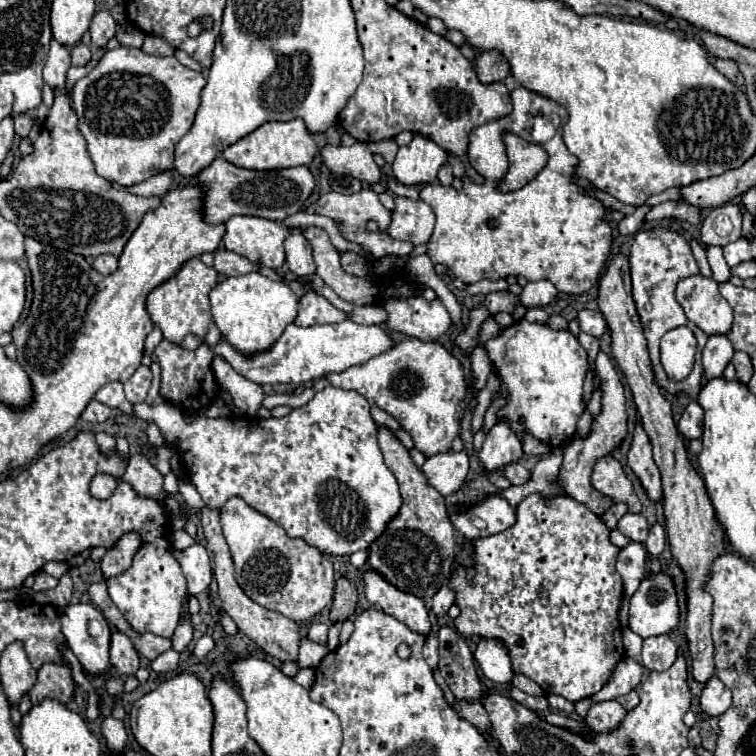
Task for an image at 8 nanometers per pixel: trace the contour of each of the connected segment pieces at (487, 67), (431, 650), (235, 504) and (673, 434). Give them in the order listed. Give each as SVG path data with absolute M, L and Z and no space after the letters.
M485 50L477 56L475 70L477 70L477 78L483 84L491 84L491 82L505 80L505 76L509 74L509 64L507 64L505 56L501 56L501 52Z
M431 632L429 636L427 636L427 642L425 642L425 652L423 652L423 656L425 656L425 660L427 660L427 664L435 670L437 668L437 636Z
M239 496L229 498L225 506L219 508L219 514L223 536L235 562L235 578L253 602L283 614L293 622L305 622L331 606L335 576L333 564L323 552L309 546L303 538L287 536L281 524L253 510Z
M613 256L611 264L607 266L607 272L603 274L599 282L599 296L597 304L601 314L605 316L609 328L611 328L611 352L617 360L619 368L623 370L627 384L631 386L637 412L641 416L643 428L651 440L653 446L653 458L655 464L661 470L661 482L663 482L663 508L665 508L665 528L667 538L671 544L671 554L679 562L679 568L685 574L685 594L687 594L687 618L685 618L685 638L689 644L689 656L691 656L691 668L693 678L701 684L705 684L713 672L713 640L711 640L711 606L713 598L703 592L703 584L709 576L709 564L725 552L725 534L715 518L713 504L707 496L703 478L699 472L691 466L687 458L687 448L683 442L683 436L677 430L677 424L673 420L671 402L661 394L661 388L655 384L655 374L651 368L649 352L647 352L647 340L643 334L643 326L635 308L635 300L631 294L631 278L629 278L629 260L627 256Z

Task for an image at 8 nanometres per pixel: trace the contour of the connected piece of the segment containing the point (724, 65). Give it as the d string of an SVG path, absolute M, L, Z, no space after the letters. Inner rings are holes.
M715 58L715 62L713 62L713 66L723 74L723 76L727 76L731 82L735 80L735 76L737 76L737 72L739 72L739 68L737 68L737 64L733 62L733 60L723 60L723 58Z

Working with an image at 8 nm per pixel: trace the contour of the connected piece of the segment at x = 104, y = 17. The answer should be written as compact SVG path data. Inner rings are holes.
M101 10L93 16L93 22L91 22L91 42L99 48L105 48L107 42L111 38L115 38L115 30L117 30L117 24L115 20L111 18L111 14L107 10Z

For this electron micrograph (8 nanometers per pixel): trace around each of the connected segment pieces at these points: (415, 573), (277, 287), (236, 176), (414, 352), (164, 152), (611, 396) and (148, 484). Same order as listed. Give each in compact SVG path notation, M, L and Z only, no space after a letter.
M379 426L379 448L385 456L387 468L399 482L403 506L397 518L393 518L387 530L369 548L369 568L381 572L385 580L401 588L403 592L419 598L433 598L443 582L451 576L457 548L457 532L449 520L449 512L443 496L429 484L425 474L413 464L409 450L401 444L395 432L387 426Z
M259 272L221 280L209 292L209 300L217 328L221 330L223 338L229 340L229 344L233 344L233 348L239 352L261 352L271 348L285 326L297 316L297 296L293 290L285 282L271 280Z
M221 156L215 158L211 166L201 170L195 176L195 182L201 184L205 190L205 220L211 224L223 224L235 214L259 216L281 222L283 218L295 214L315 188L315 178L307 166L257 172L239 168Z
M403 340L389 352L379 354L365 364L327 374L327 380L331 386L355 390L363 394L369 404L387 410L399 420L403 430L411 434L415 448L427 458L439 452L449 452L453 438L459 436L465 410L463 368L439 342Z
M125 46L107 50L97 66L85 78L81 78L71 92L71 106L79 118L77 128L87 142L87 152L95 164L97 174L119 186L135 186L159 172L171 170L173 148L193 126L203 88L203 74L185 68L175 56L159 58Z
M599 352L595 358L595 370L597 376L601 380L601 412L595 416L593 424L591 424L591 432L585 440L573 440L563 454L563 464L561 464L561 474L559 474L559 484L567 490L567 494L571 498L575 498L577 502L585 504L593 514L601 516L607 508L611 508L611 500L601 496L599 492L595 492L589 484L589 476L593 472L593 466L599 458L613 454L621 442L627 436L627 404L625 404L625 394L623 394L623 384L615 372L615 366L611 362L611 358L605 352Z
M141 452L131 456L127 472L123 474L123 480L129 482L141 496L153 496L155 500L167 498L167 492L163 490L163 474Z

